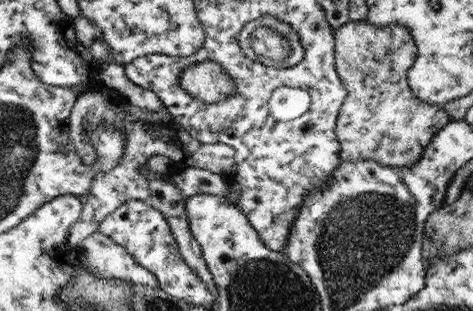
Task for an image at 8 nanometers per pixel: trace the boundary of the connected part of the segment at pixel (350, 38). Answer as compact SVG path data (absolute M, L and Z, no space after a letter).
M349 20L334 31L338 71L346 79L348 97L338 120L342 135L342 162L374 159L390 167L410 167L420 161L426 146L452 118L441 106L424 103L413 94L408 72L417 58L416 40L407 27L377 28L366 21Z

